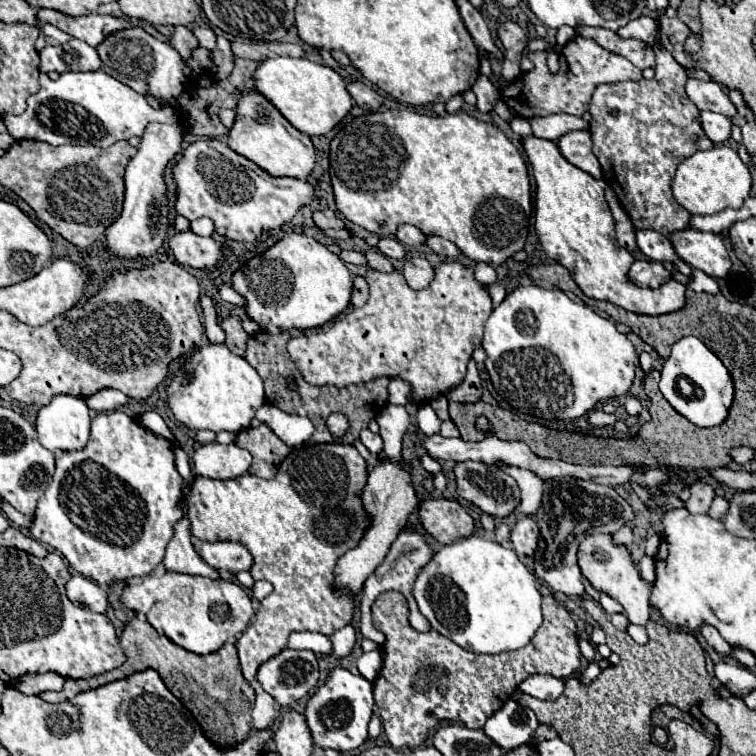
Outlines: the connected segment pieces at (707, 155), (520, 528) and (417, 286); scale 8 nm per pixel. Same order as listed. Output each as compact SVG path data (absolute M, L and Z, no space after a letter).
M715 146L707 152L695 152L685 158L675 172L673 178L673 194L675 200L687 208L693 216L709 216L717 214L725 208L739 210L751 192L751 172L741 162L739 154L729 146Z
M521 516L511 528L511 542L515 552L523 556L533 556L539 542L539 528L531 516Z
M409 256L409 258L405 258L403 276L413 290L421 290L421 288L429 286L429 282L433 278L433 268L425 258Z

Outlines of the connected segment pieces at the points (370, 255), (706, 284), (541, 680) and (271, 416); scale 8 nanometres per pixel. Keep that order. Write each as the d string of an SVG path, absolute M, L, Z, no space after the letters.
M367 250L367 252L365 252L365 258L367 258L367 264L369 264L373 270L379 270L379 272L391 272L391 270L395 270L393 264L391 264L391 260L389 260L387 256L379 254L377 250Z
M693 270L689 288L693 288L695 292L713 292L713 294L717 294L717 292L719 292L719 286L717 286L717 282L715 282L711 276L703 274L701 270Z
M535 674L527 680L523 680L519 690L533 696L533 698L539 698L539 700L557 700L563 692L563 680Z
M265 404L257 410L255 416L259 422L267 424L287 446L299 446L309 440L313 434L313 424L307 418L291 416L283 410L279 410L273 404Z

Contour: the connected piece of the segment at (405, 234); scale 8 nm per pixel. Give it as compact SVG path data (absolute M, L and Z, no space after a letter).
M401 224L395 232L395 238L407 248L415 248L415 246L421 246L425 242L425 234L411 224Z

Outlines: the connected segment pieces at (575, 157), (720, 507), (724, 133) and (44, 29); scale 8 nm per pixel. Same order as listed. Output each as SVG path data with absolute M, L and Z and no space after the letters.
M589 130L569 132L569 134L565 134L557 140L557 146L559 146L559 152L563 154L563 158L567 162L571 162L573 166L591 174L597 180L603 178L599 160L591 152L591 134L589 134Z
M717 496L717 498L713 500L713 504L711 504L711 508L709 508L709 512L707 512L707 514L709 514L711 518L715 518L715 520L721 520L721 518L725 516L727 508L729 508L729 502L727 502L725 498Z
M701 112L701 126L703 126L703 132L707 134L707 138L713 144L723 144L725 140L731 138L733 122L727 116L723 116L723 114Z
M41 24L39 30L41 30L41 34L45 36L45 42L51 44L51 46L59 46L59 44L65 44L65 42L71 40L69 34L65 34L63 30L59 30L59 28L53 26L53 24Z

